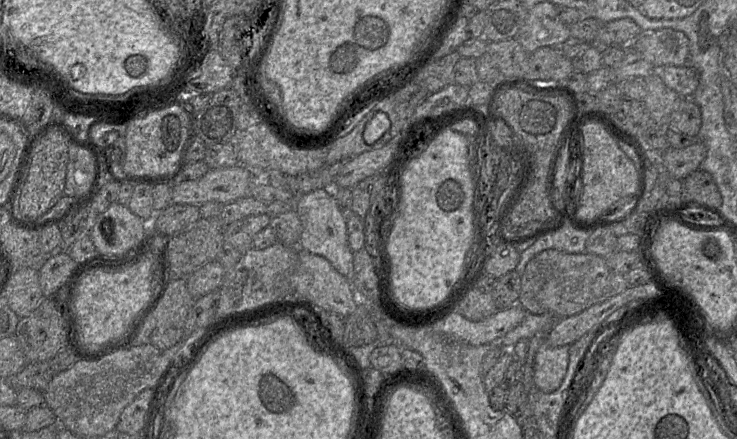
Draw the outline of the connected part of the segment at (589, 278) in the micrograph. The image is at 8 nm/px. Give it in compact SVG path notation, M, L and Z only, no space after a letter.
M548 249L528 262L521 276L517 304L534 315L551 314L564 318L618 295L627 288L628 282L624 275L612 271L604 257L590 253L568 254Z

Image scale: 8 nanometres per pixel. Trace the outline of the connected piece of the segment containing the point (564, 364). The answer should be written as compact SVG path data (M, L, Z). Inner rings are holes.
M545 342L539 347L534 360L534 386L540 391L551 393L557 390L568 368L569 347L555 347Z

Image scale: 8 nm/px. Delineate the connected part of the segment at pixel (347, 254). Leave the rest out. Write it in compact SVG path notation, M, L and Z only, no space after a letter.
M321 188L297 194L294 210L302 223L302 233L297 248L327 259L352 285L354 252L348 243L346 219L340 211L334 191L331 188Z

